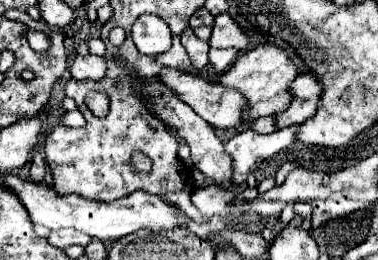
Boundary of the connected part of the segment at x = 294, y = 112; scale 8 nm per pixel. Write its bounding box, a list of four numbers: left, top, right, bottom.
[276,70,322,128]

